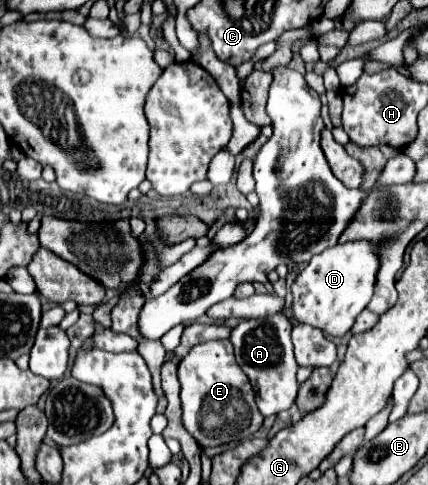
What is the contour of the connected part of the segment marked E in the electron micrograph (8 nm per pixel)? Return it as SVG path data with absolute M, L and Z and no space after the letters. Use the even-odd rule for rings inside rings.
M228 339L206 341L196 347L178 365L182 423L200 447L218 447L240 443L262 427L262 413L254 401L254 389L234 359L234 349Z

